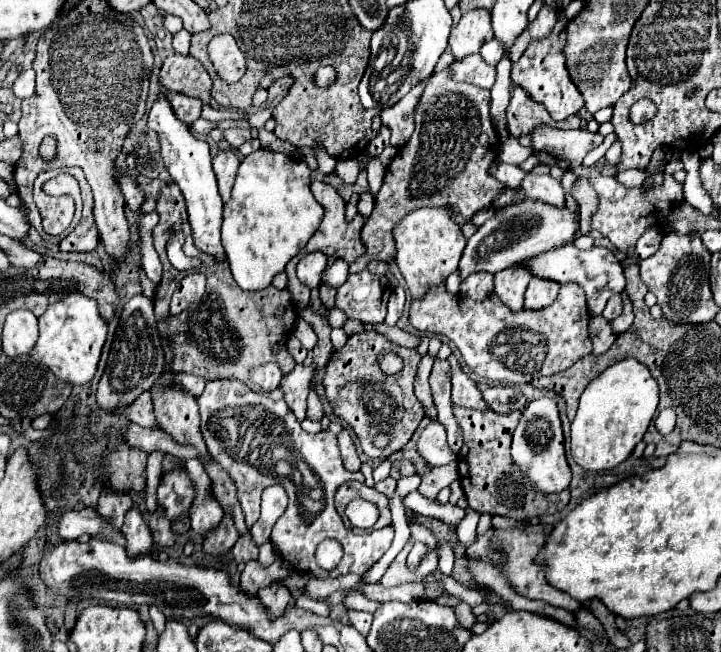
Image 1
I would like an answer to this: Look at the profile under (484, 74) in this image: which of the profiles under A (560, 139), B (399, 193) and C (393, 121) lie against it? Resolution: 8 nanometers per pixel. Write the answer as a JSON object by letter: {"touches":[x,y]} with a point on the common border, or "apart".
{"A":"apart","B":{"touches":[465,81]},"C":"apart"}

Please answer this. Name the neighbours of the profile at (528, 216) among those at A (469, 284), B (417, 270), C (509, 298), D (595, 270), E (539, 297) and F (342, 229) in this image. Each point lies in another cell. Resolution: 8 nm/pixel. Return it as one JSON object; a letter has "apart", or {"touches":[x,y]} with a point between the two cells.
{"A":{"touches":[477,272]},"B":{"touches":[461,254]},"C":{"touches":[507,268]},"D":{"touches":[546,252]},"E":"apart","F":"apart"}

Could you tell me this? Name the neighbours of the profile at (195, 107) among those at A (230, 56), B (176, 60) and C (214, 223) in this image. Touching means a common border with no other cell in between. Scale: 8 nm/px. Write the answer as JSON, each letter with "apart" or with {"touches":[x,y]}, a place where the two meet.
{"A":"apart","B":{"touches":[190,96]},"C":{"touches":[174,113]}}

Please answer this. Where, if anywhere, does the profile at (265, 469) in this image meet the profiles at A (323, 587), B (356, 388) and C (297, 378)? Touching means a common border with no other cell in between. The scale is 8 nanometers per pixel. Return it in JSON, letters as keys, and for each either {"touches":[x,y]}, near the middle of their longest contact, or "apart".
{"A":{"touches":[323,578]},"B":"apart","C":{"touches":[292,410]}}

